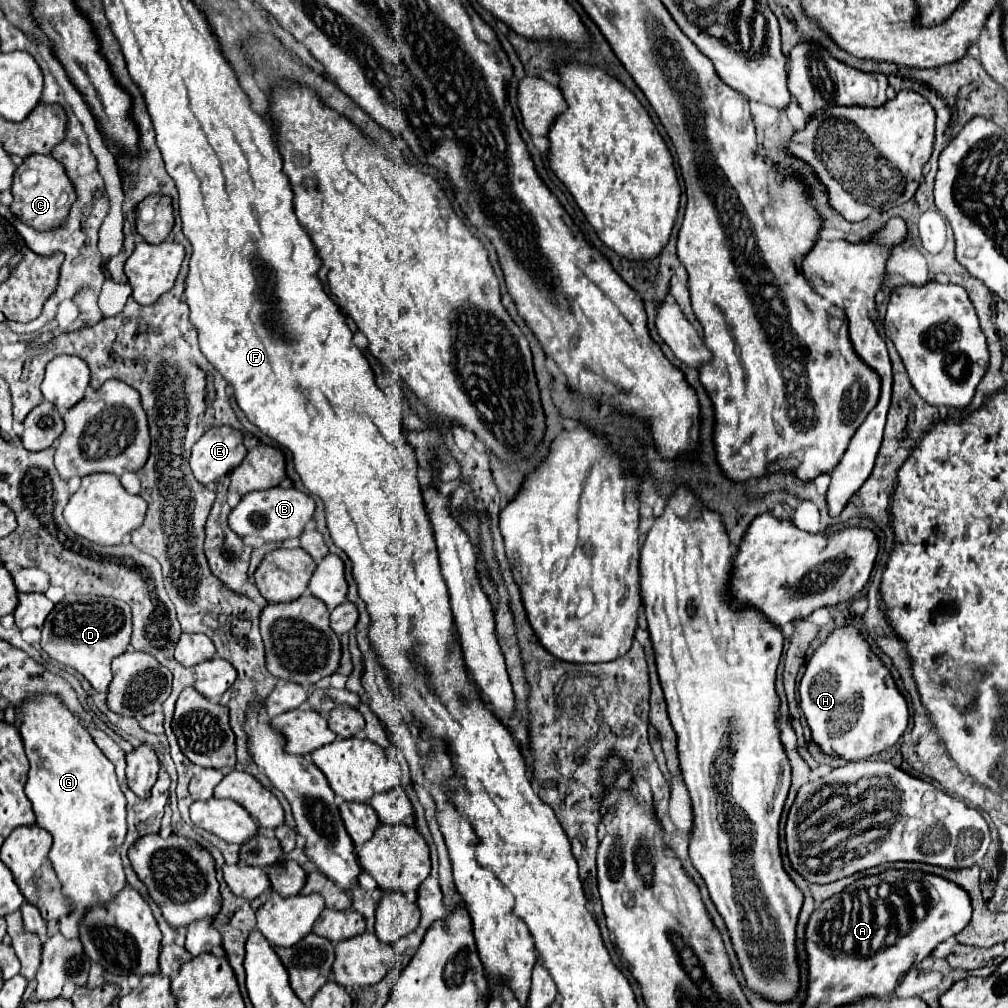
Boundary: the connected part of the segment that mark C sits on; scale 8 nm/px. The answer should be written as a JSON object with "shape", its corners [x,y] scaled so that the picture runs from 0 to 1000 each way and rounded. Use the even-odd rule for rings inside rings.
{"shape":[[[32,154],[24,158],[24,162],[16,168],[14,172],[14,182],[12,182],[12,203],[10,209],[28,225],[36,229],[48,229],[48,227],[58,227],[63,217],[69,211],[71,201],[75,199],[75,188],[71,180],[67,178],[62,162],[58,162],[54,156],[46,154]]]}

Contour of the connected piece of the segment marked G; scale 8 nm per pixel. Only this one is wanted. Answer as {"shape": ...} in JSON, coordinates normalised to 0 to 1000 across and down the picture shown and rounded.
{"shape":[[[34,688],[28,689],[18,701],[18,725],[22,729],[26,749],[30,755],[26,791],[32,795],[36,818],[54,828],[50,842],[50,854],[54,856],[56,868],[62,876],[63,888],[71,892],[71,904],[83,908],[87,900],[95,896],[111,894],[111,890],[125,878],[125,870],[119,854],[119,838],[125,828],[125,791],[115,775],[113,759],[103,751],[103,747],[91,735],[87,723],[81,715],[62,697],[54,688]]]}

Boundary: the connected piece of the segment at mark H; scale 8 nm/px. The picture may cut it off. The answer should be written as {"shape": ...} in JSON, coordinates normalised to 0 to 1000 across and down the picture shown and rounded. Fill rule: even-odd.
{"shape":[[[837,620],[829,624],[808,646],[792,686],[794,686],[794,703],[806,725],[806,735],[810,737],[813,747],[825,753],[855,755],[865,749],[871,749],[883,743],[901,721],[901,699],[897,689],[891,686],[877,658],[871,652],[867,652],[867,648],[861,644],[859,632],[845,620]]]}

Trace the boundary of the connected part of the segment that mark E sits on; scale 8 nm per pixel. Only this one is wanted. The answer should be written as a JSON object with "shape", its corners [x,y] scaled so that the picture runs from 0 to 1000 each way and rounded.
{"shape":[[[210,424],[190,443],[188,463],[196,479],[208,481],[238,461],[244,451],[240,430],[228,424]]]}

